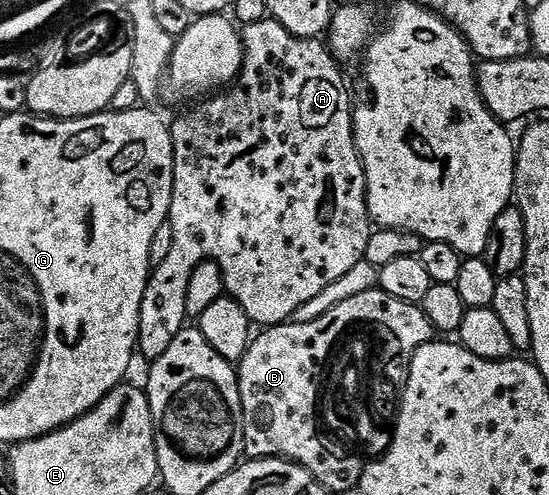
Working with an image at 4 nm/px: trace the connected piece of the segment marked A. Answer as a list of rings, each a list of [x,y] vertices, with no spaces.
[[[271,17],[258,21],[254,25],[243,25],[244,64],[240,67],[238,84],[229,86],[211,97],[205,98],[193,111],[171,120],[172,148],[174,149],[174,189],[170,201],[168,224],[174,233],[174,245],[162,265],[153,267],[146,285],[146,293],[142,293],[142,309],[140,310],[140,328],[136,345],[139,354],[145,355],[148,361],[162,357],[170,341],[178,337],[178,333],[186,326],[186,285],[190,285],[190,273],[200,263],[214,262],[222,269],[224,290],[242,309],[246,309],[246,317],[254,325],[261,328],[277,327],[280,323],[291,320],[294,312],[306,301],[314,301],[326,285],[334,285],[338,277],[343,277],[354,269],[354,265],[365,262],[366,245],[370,241],[374,224],[368,218],[368,190],[364,176],[364,162],[356,151],[356,138],[352,132],[352,116],[354,102],[348,96],[348,87],[344,84],[344,75],[340,72],[341,64],[332,54],[327,42],[320,39],[303,39],[290,29],[286,29],[278,20]]]

